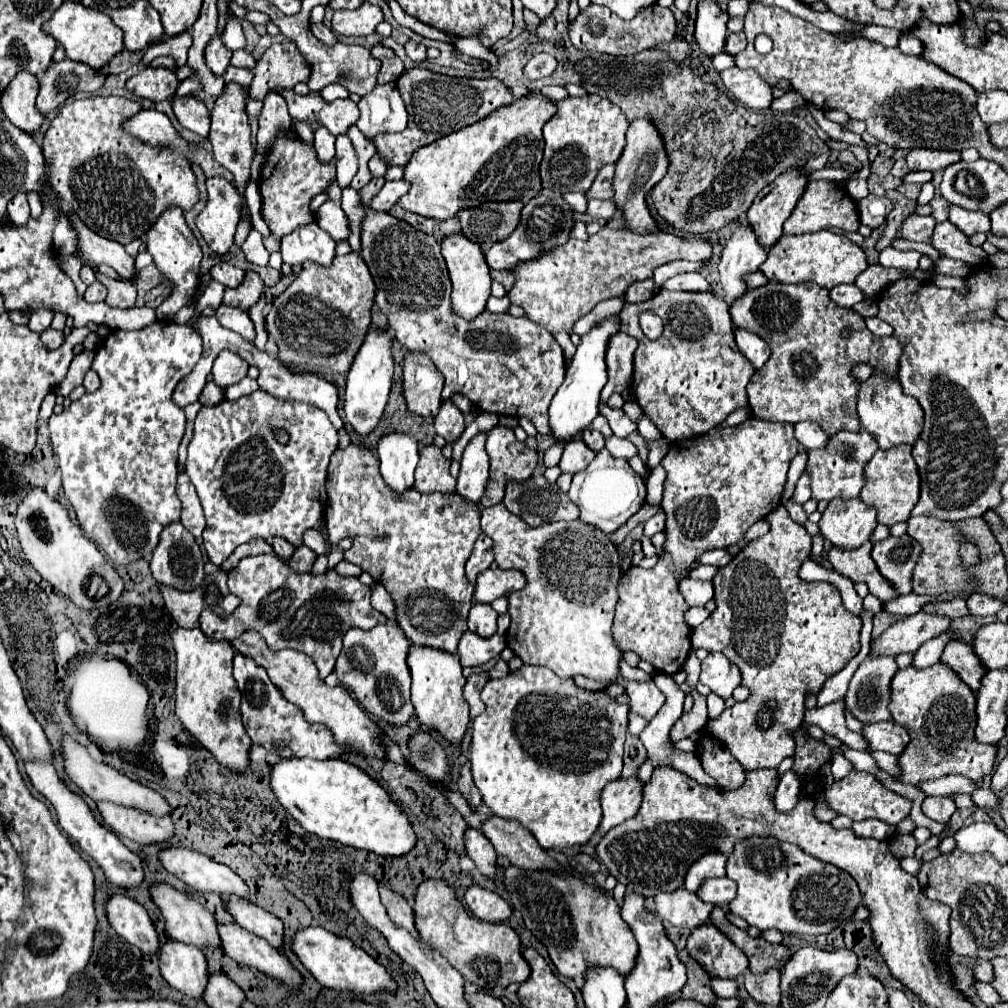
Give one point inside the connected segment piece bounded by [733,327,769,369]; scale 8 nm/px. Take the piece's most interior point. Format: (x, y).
(755, 349)

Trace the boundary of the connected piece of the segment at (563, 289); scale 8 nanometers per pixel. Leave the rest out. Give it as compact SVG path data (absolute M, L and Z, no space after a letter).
M603 227L597 235L591 235L587 241L579 241L571 237L565 245L553 249L553 253L543 253L541 257L537 257L537 261L527 261L525 265L519 265L515 269L515 285L507 295L511 297L513 305L523 307L527 317L539 323L541 327L545 327L549 333L559 333L559 331L573 333L573 321L577 321L577 317L583 317L585 313L589 313L599 301L621 297L633 281L643 281L643 279L653 277L655 267L677 261L677 259L703 261L709 257L711 257L711 245L701 237L683 239L683 237L675 237L669 233L639 235L629 229Z

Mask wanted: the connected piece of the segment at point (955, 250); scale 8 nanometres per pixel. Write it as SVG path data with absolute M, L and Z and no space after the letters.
M951 221L937 223L933 233L933 247L945 257L965 261L967 265L979 265L987 259L987 253L981 247L969 243L969 237L961 233Z

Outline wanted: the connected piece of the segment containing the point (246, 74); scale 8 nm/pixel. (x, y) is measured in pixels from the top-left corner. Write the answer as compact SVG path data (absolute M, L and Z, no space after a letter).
M229 65L229 69L227 69L227 73L225 73L225 81L227 83L239 83L239 85L243 85L243 88L246 92L249 90L250 83L253 78L253 69L246 69L241 67L235 67L233 65Z

